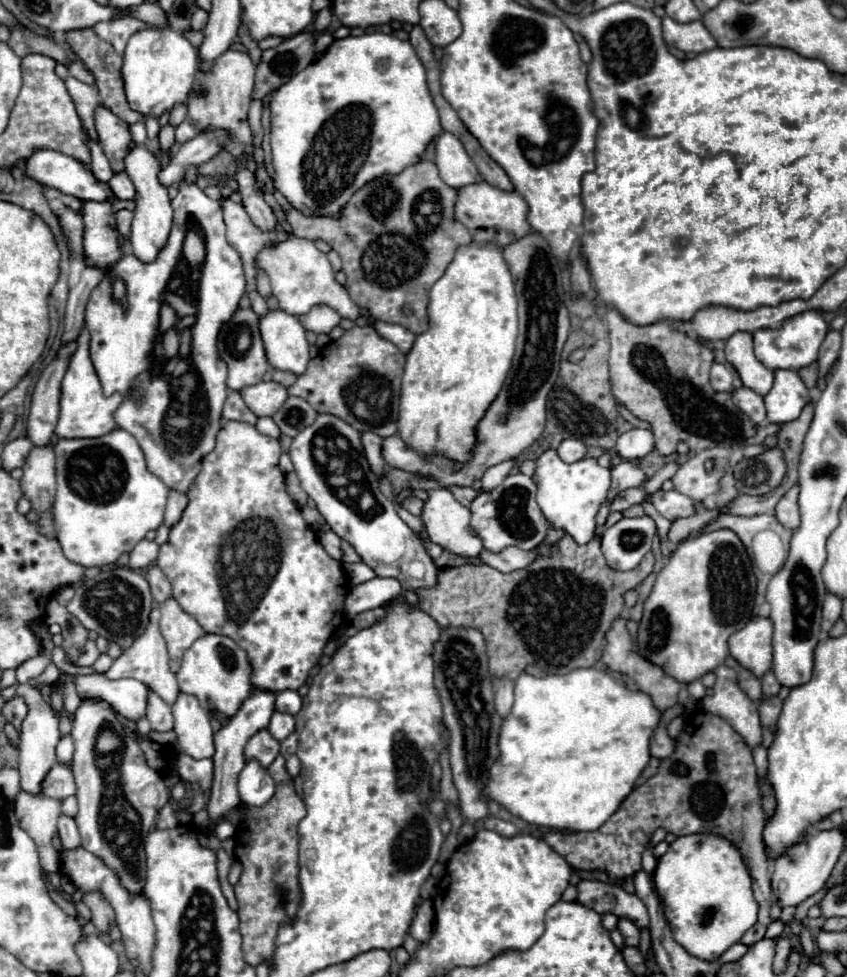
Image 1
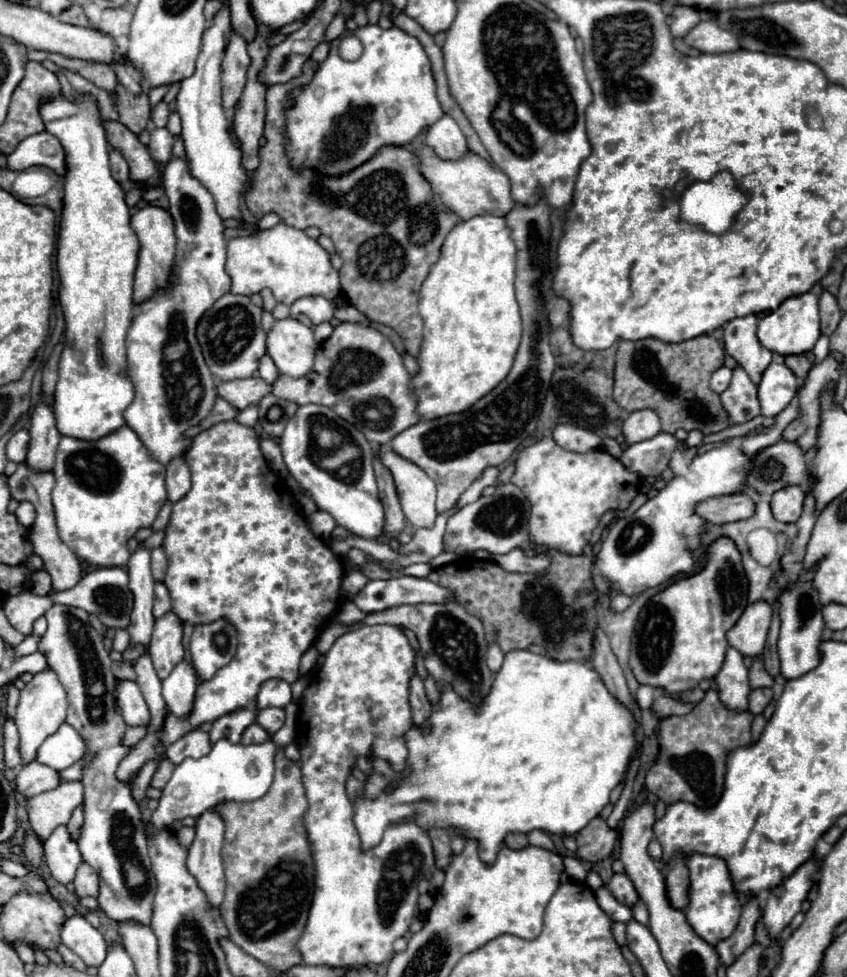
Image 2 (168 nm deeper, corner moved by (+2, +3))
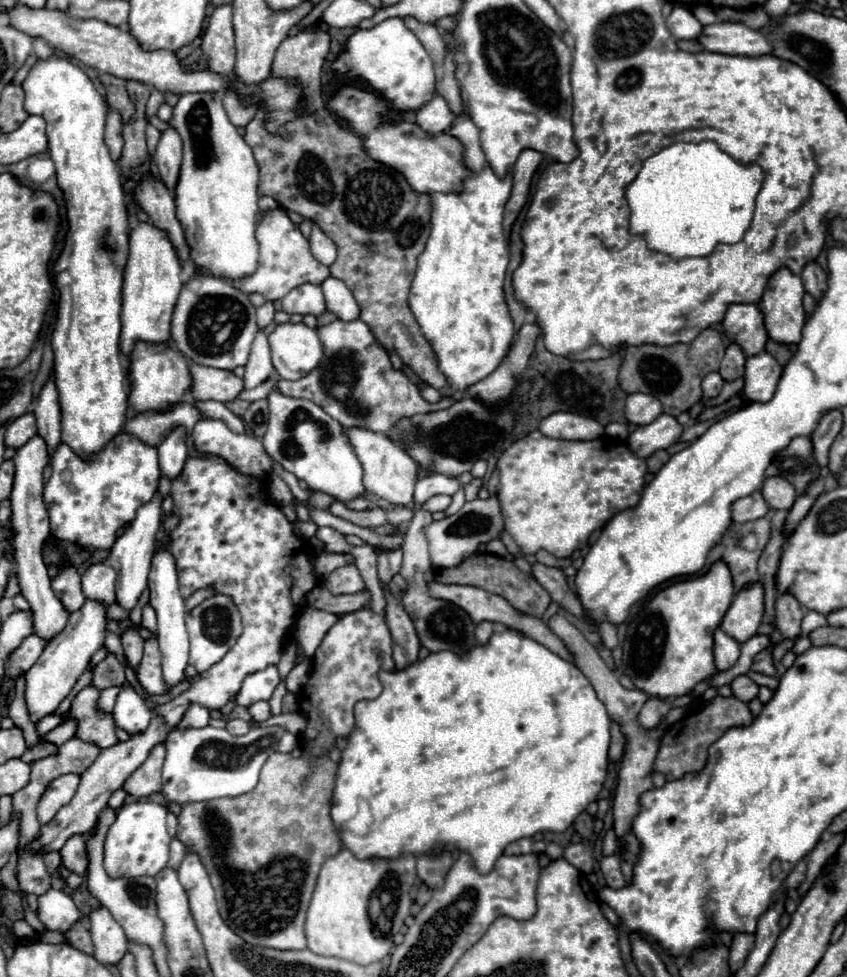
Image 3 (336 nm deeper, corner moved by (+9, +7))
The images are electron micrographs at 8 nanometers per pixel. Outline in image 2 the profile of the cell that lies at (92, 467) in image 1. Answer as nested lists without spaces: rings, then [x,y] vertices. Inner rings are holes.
[[[130,426],[104,436],[96,442],[84,442],[76,438],[62,436],[56,466],[54,466],[56,486],[52,490],[56,526],[62,542],[80,558],[92,566],[124,566],[128,562],[128,540],[140,530],[152,526],[158,510],[166,502],[164,484],[164,464],[154,460],[148,448],[142,444],[138,434]]]

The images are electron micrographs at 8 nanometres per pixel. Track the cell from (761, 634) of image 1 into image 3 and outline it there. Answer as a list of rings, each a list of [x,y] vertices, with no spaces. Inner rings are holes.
[[[751,584],[749,588],[743,588],[735,596],[731,608],[727,610],[721,622],[721,630],[735,638],[739,644],[743,644],[757,634],[761,618],[763,618],[763,588],[761,584]]]

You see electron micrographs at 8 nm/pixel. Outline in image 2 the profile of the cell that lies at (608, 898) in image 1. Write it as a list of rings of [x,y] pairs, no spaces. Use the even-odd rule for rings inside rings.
[[[614,874],[608,882],[608,888],[614,894],[614,898],[626,906],[634,906],[638,900],[638,892],[626,874]]]

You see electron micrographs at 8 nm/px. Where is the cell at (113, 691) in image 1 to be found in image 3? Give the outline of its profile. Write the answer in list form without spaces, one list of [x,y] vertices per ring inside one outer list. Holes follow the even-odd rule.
[[[123,686],[113,710],[113,720],[129,734],[139,734],[149,726],[151,710],[133,686]]]

